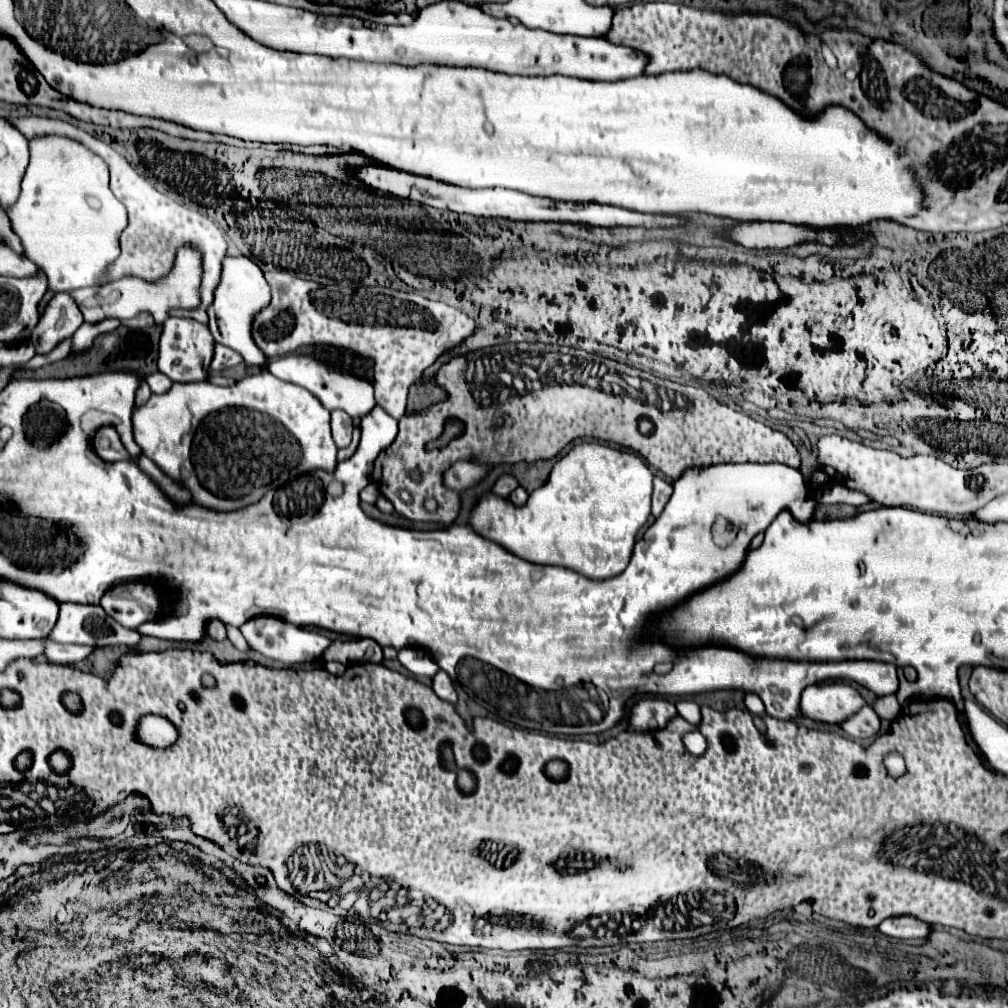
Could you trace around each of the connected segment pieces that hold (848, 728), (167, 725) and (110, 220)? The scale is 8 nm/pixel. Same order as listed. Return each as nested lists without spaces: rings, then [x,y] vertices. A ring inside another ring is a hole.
[[[866,706],[862,708],[860,712],[856,712],[856,716],[848,718],[844,724],[842,724],[842,730],[854,738],[854,740],[862,740],[862,738],[870,738],[874,736],[878,730],[880,730],[880,718],[878,714]]]
[[[144,716],[140,720],[138,732],[140,740],[144,740],[144,744],[154,744],[154,748],[166,748],[168,744],[176,742],[176,728],[162,716]]]
[[[44,136],[42,140],[32,140],[30,144],[30,164],[26,168],[20,196],[8,206],[8,218],[14,234],[20,238],[24,256],[28,256],[36,266],[40,266],[48,278],[48,288],[74,290],[96,286],[102,288],[110,284],[108,270],[120,256],[118,238],[126,228],[126,208],[114,198],[108,188],[108,166],[100,156],[88,152],[84,146],[74,144],[64,136]]]

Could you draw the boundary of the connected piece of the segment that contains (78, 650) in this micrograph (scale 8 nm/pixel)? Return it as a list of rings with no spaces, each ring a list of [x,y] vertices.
[[[46,640],[44,642],[44,656],[52,664],[76,664],[84,660],[94,648],[92,646],[72,646],[72,644],[60,644]]]

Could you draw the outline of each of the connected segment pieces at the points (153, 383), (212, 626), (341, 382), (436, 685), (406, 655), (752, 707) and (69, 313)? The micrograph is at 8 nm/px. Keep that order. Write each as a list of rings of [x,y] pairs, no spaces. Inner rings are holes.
[[[156,372],[154,376],[148,376],[148,386],[154,394],[164,394],[172,386],[172,380],[162,372]]]
[[[208,622],[206,624],[208,628],[208,636],[212,638],[212,640],[224,640],[226,638],[226,628],[224,628],[224,624],[222,622]]]
[[[298,356],[298,368],[304,368],[304,370],[298,370],[298,376],[294,382],[304,382],[302,386],[310,390],[328,410],[344,408],[352,418],[362,418],[370,414],[372,408],[376,406],[372,379],[342,374],[334,368],[328,368],[328,364],[318,362],[312,356]]]
[[[442,670],[432,678],[432,690],[436,692],[436,696],[438,696],[440,700],[446,700],[446,702],[450,702],[450,704],[456,704],[456,700],[458,700],[450,676],[448,676],[446,672],[442,672]]]
[[[406,646],[406,648],[398,650],[398,660],[402,662],[404,668],[408,668],[416,676],[430,676],[432,678],[440,670],[440,666],[432,660],[432,656],[424,648]]]
[[[746,694],[746,700],[744,700],[746,708],[752,712],[752,714],[764,714],[764,702],[758,698],[758,696],[752,696],[752,694]]]
[[[58,292],[46,306],[40,322],[32,332],[32,342],[38,354],[48,354],[58,342],[70,338],[84,322],[76,302],[66,294]]]

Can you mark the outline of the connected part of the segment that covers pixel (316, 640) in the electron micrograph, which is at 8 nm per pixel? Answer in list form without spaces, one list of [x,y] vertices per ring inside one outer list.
[[[258,616],[248,620],[240,631],[244,634],[246,642],[250,644],[250,648],[258,650],[260,654],[278,660],[286,666],[296,666],[296,664],[306,664],[306,662],[314,662],[318,658],[322,658],[322,654],[326,652],[326,648],[332,644],[332,640],[316,630],[308,630],[296,624],[288,624],[286,620],[278,620],[274,616]]]

